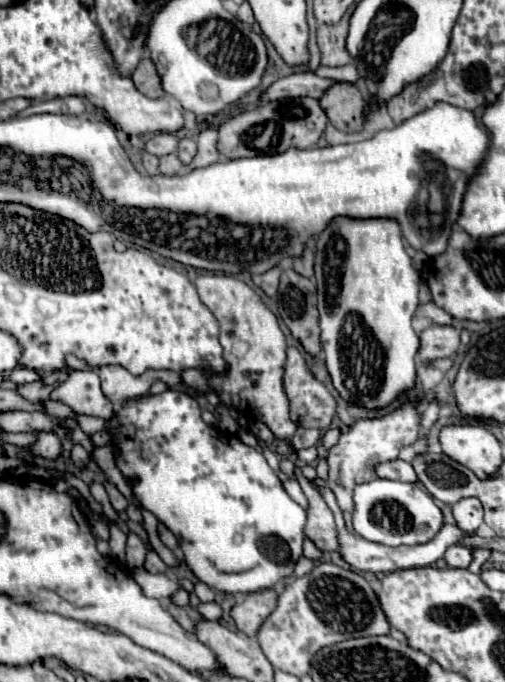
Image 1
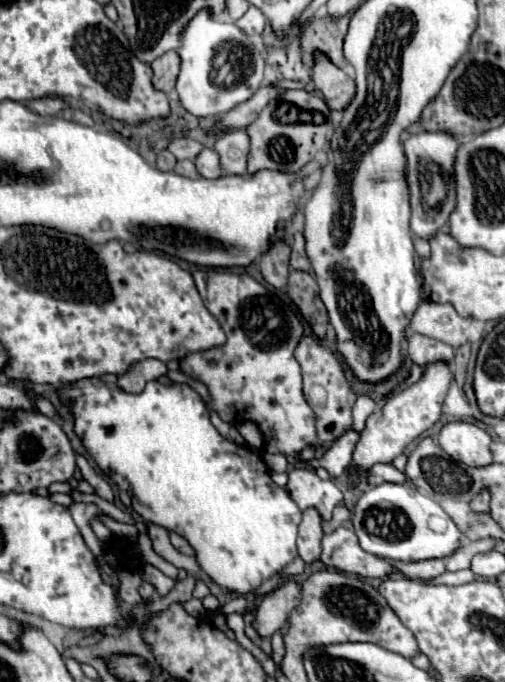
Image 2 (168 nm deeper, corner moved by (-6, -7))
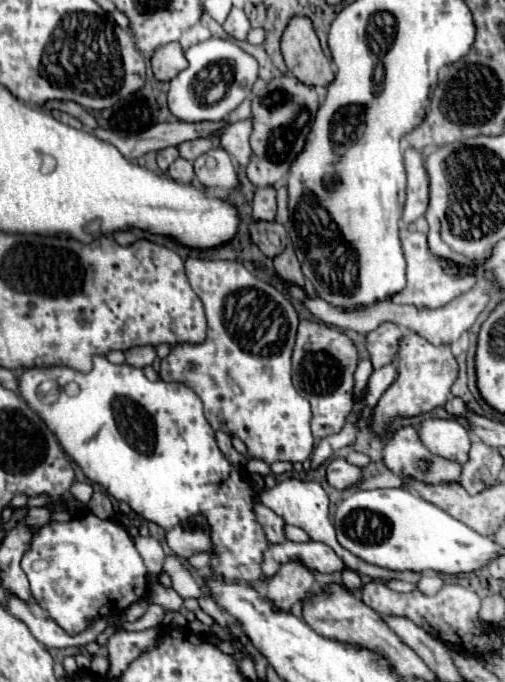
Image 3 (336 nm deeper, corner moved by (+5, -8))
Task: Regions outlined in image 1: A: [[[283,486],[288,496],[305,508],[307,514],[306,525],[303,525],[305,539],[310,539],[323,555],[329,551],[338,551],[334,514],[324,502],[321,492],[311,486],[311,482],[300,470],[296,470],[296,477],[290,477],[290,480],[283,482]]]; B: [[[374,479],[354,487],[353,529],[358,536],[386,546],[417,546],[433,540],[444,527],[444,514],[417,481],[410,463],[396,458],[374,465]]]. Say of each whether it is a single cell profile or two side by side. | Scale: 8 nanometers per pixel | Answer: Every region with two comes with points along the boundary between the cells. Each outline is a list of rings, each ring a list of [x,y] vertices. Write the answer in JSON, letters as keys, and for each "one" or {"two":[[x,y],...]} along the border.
{"A":{"two":[[294,478],[300,484],[301,490],[305,495],[306,509]]},"B":{"two":[[375,477],[396,479],[417,482]]}}

